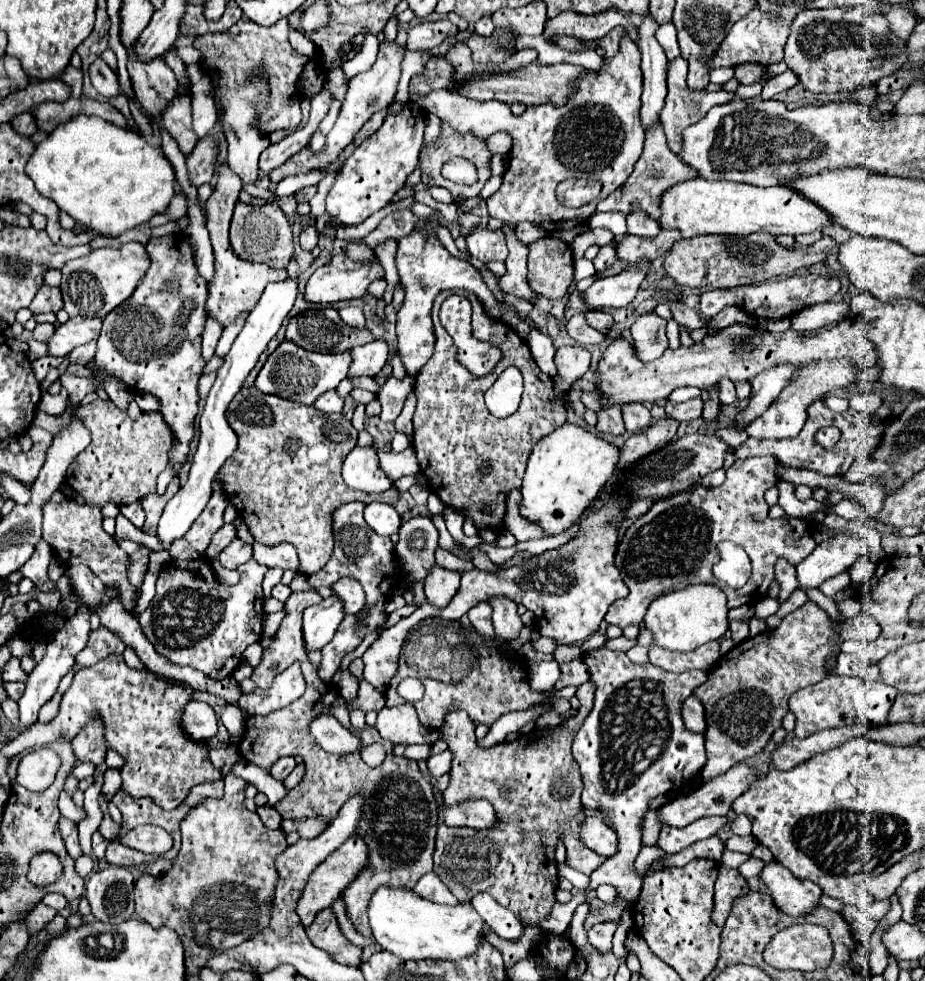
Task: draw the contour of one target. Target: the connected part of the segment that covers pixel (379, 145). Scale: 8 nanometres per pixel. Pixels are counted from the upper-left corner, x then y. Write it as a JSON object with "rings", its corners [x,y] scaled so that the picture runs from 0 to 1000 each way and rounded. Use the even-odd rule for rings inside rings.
{"rings":[[[445,103],[435,107],[430,115],[417,117],[413,129],[398,140],[370,170],[352,203],[355,219],[365,223],[370,229],[389,229],[402,217],[419,209],[452,168],[452,156],[458,148],[458,129],[461,115]]]}

